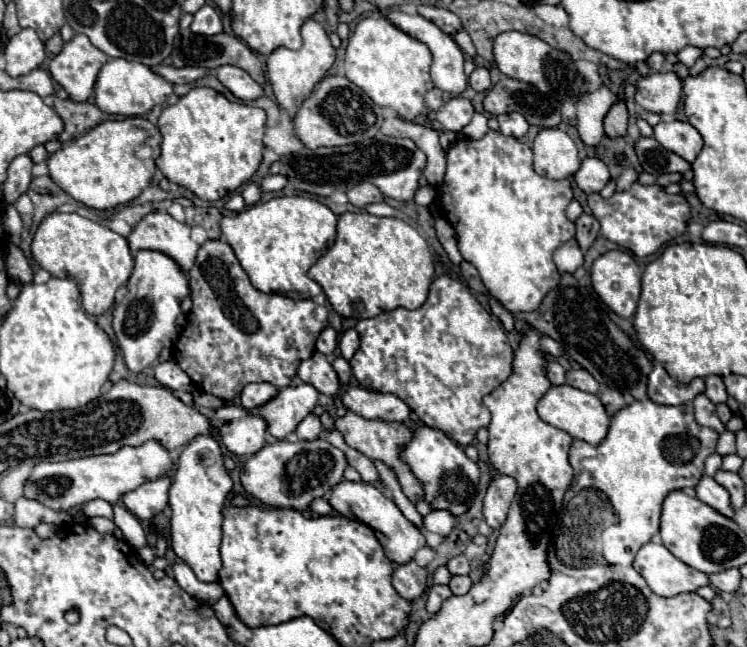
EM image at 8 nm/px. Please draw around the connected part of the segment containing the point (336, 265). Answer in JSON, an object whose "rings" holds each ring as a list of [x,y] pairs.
{"rings":[[[345,212],[337,222],[335,244],[309,268],[307,276],[315,280],[327,294],[331,306],[345,318],[375,318],[381,312],[395,310],[399,306],[415,310],[427,300],[427,292],[433,280],[435,268],[425,238],[407,222],[399,218],[377,218],[367,212]]]}

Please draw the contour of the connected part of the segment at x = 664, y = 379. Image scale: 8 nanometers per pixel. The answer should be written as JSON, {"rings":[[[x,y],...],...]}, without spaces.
{"rings":[[[655,364],[653,372],[649,374],[649,398],[655,404],[685,404],[701,392],[705,392],[703,378],[695,378],[689,384],[679,384],[661,364]]]}

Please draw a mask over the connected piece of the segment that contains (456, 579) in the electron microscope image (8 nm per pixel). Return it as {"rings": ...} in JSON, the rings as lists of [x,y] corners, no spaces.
{"rings":[[[451,576],[451,580],[449,580],[449,588],[453,594],[467,594],[471,584],[473,582],[469,576]]]}

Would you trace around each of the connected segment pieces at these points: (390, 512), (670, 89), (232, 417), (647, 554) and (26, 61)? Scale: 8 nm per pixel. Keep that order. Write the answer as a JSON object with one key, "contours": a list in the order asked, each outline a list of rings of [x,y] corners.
{"contours":[[[[341,480],[337,486],[331,488],[331,496],[327,500],[331,504],[331,508],[335,512],[339,512],[345,518],[357,520],[367,524],[375,534],[377,540],[381,542],[385,556],[395,562],[395,564],[405,564],[413,558],[413,554],[425,546],[425,538],[423,534],[401,514],[401,510],[397,508],[397,504],[383,496],[383,492],[379,492],[373,484],[365,484],[365,482],[349,482],[349,480]]],[[[653,72],[637,82],[635,102],[647,112],[675,114],[681,100],[681,78],[675,72]]],[[[225,404],[213,414],[213,420],[219,430],[221,442],[229,452],[243,456],[249,452],[259,452],[265,446],[267,422],[259,414]]],[[[643,544],[633,560],[633,568],[647,580],[651,590],[659,596],[695,592],[699,586],[709,584],[709,578],[703,572],[675,558],[663,544]]],[[[23,28],[5,44],[5,72],[13,78],[23,76],[45,60],[45,44],[35,36],[35,30]]]]}

